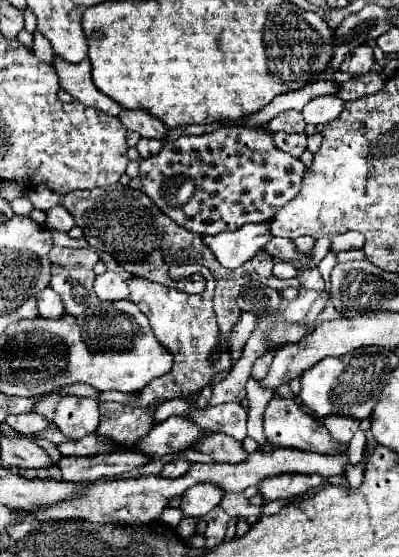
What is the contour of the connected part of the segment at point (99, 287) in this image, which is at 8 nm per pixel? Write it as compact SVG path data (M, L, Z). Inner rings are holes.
M107 270L105 274L95 278L95 294L103 302L115 302L115 300L127 300L129 298L127 282L113 270Z

